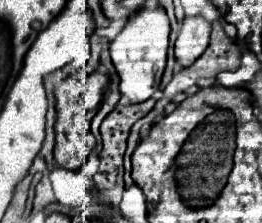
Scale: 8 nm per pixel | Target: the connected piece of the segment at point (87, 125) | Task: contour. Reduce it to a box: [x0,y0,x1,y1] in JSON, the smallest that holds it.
[55,72,109,172]

